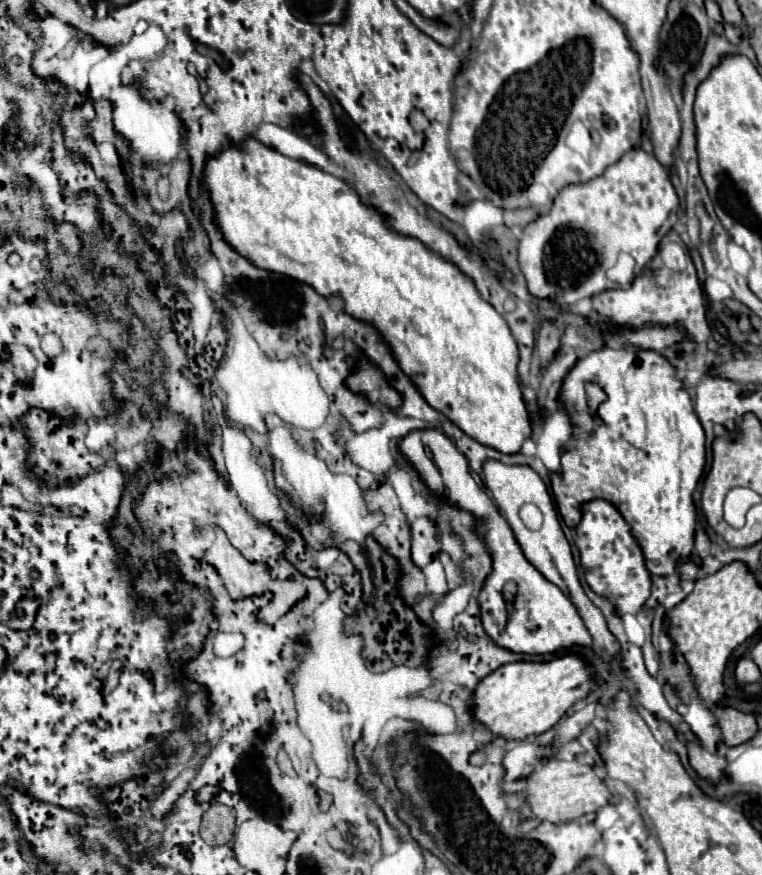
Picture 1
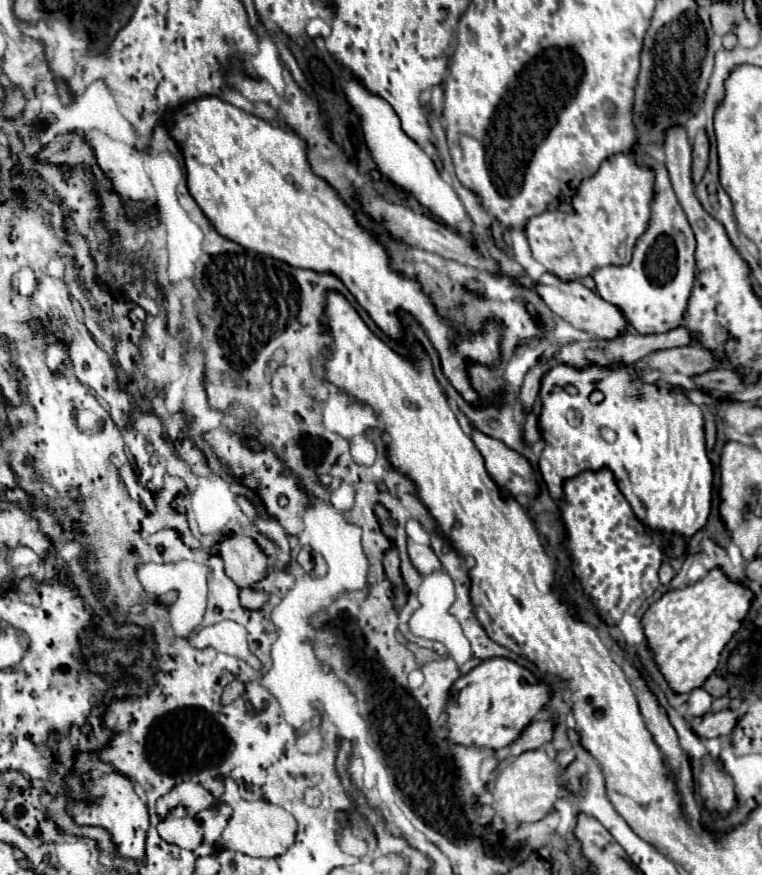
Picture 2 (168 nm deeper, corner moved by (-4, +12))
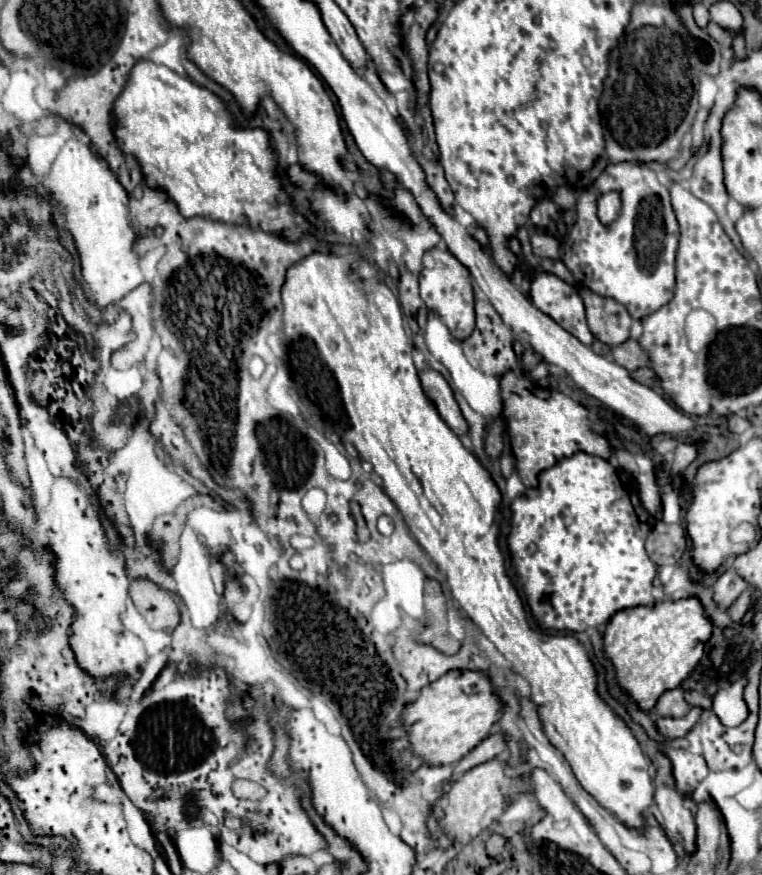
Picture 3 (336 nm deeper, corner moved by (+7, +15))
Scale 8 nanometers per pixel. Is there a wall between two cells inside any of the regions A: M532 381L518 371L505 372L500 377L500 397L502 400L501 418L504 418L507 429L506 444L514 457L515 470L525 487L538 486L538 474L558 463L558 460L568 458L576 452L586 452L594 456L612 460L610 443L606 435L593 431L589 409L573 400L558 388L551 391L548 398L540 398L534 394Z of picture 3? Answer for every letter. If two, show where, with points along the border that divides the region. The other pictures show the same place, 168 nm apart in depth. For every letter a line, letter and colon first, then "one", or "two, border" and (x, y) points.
A: one

